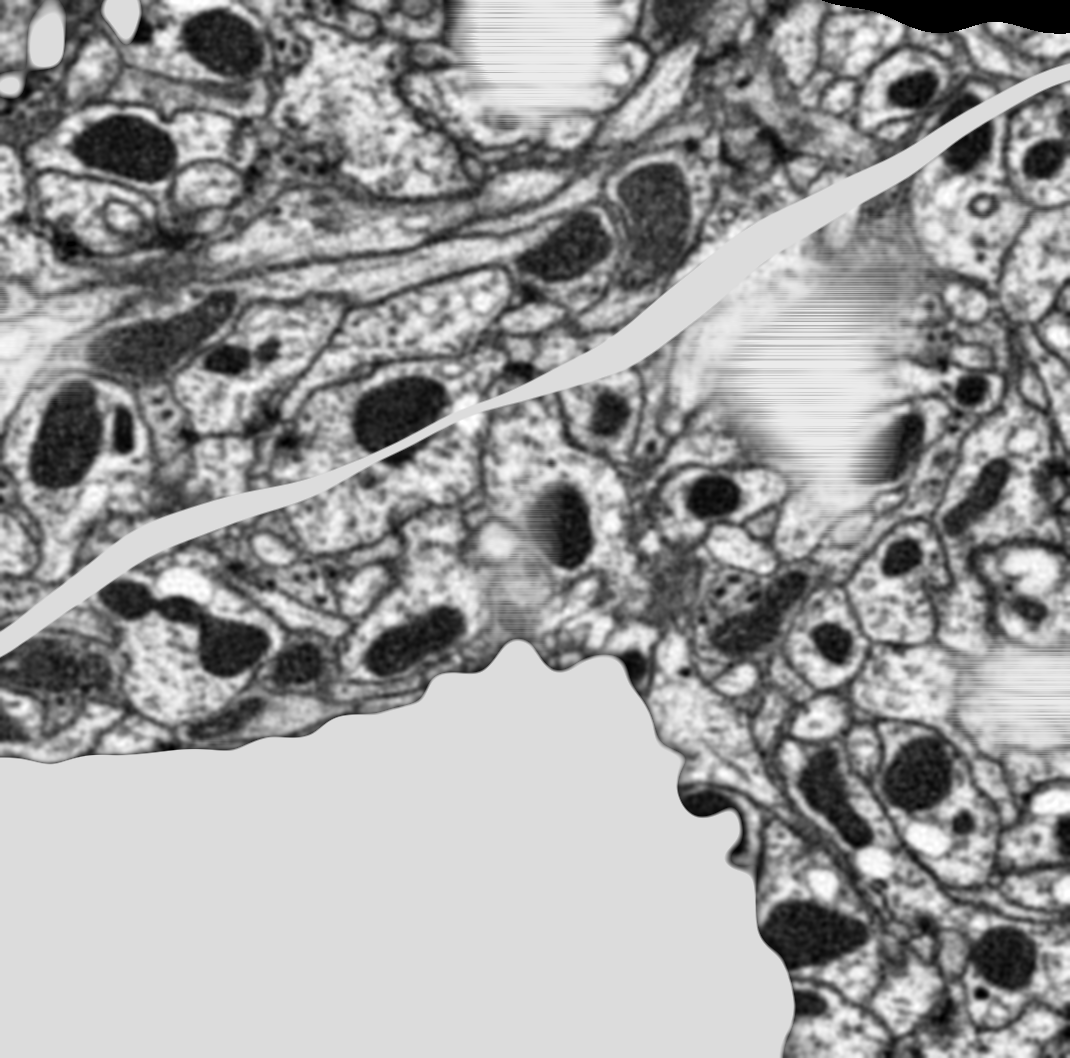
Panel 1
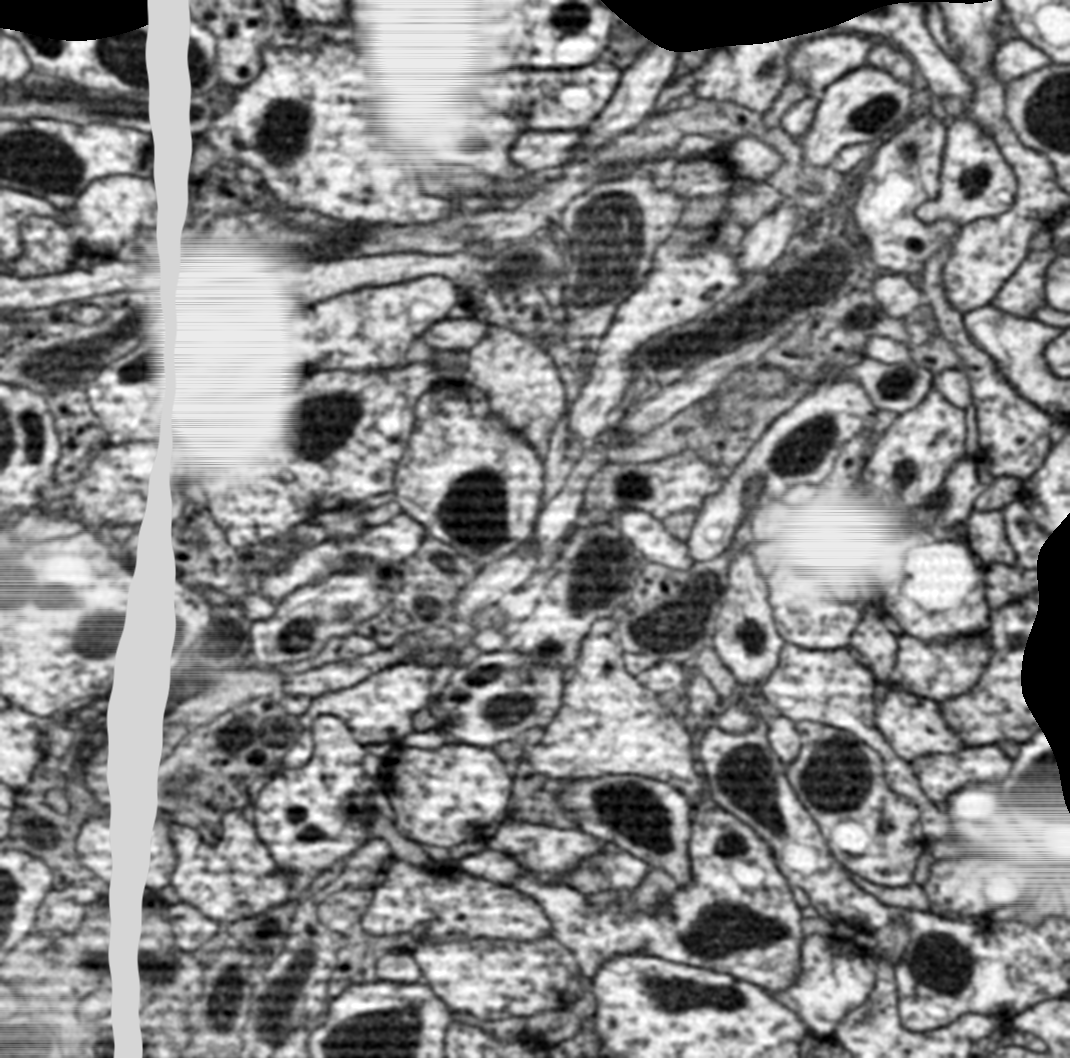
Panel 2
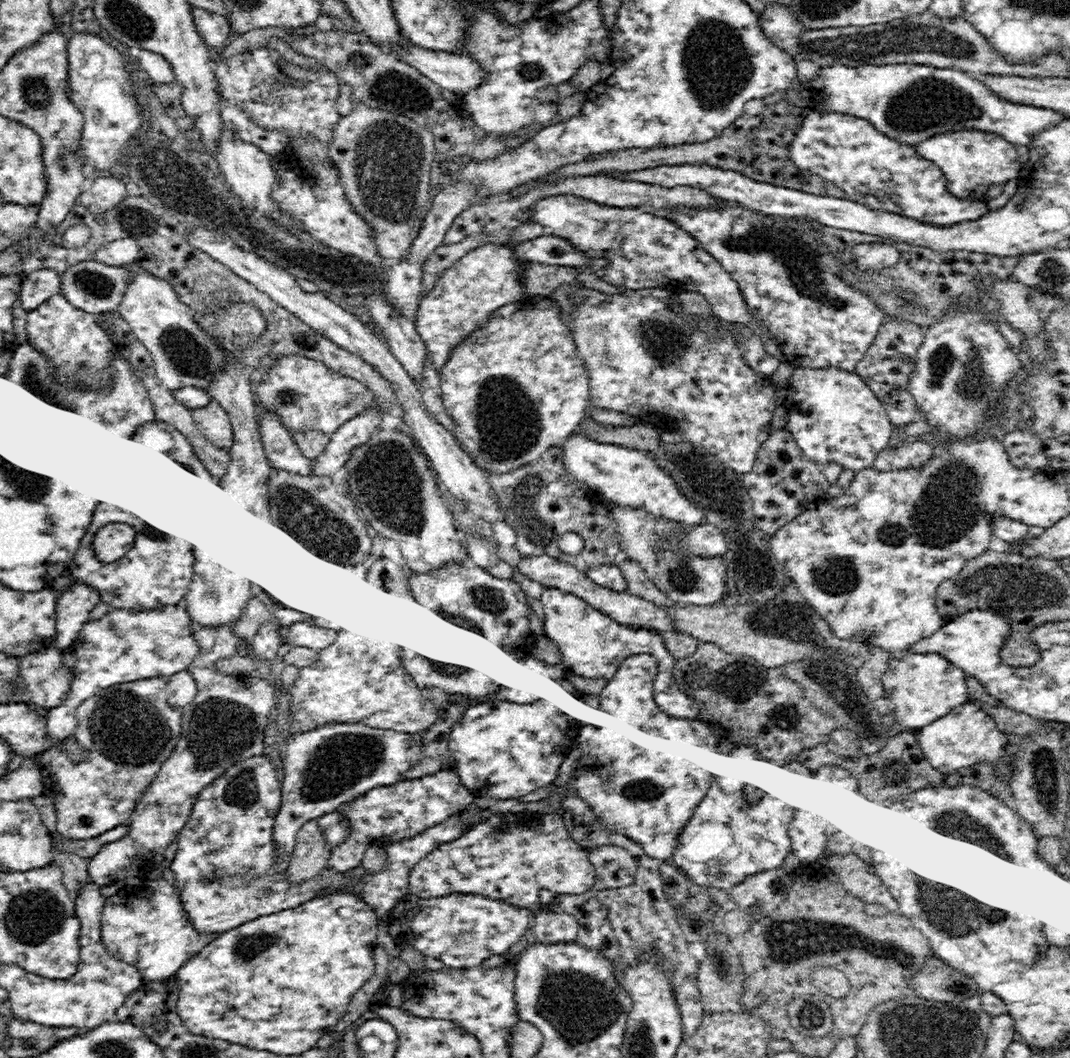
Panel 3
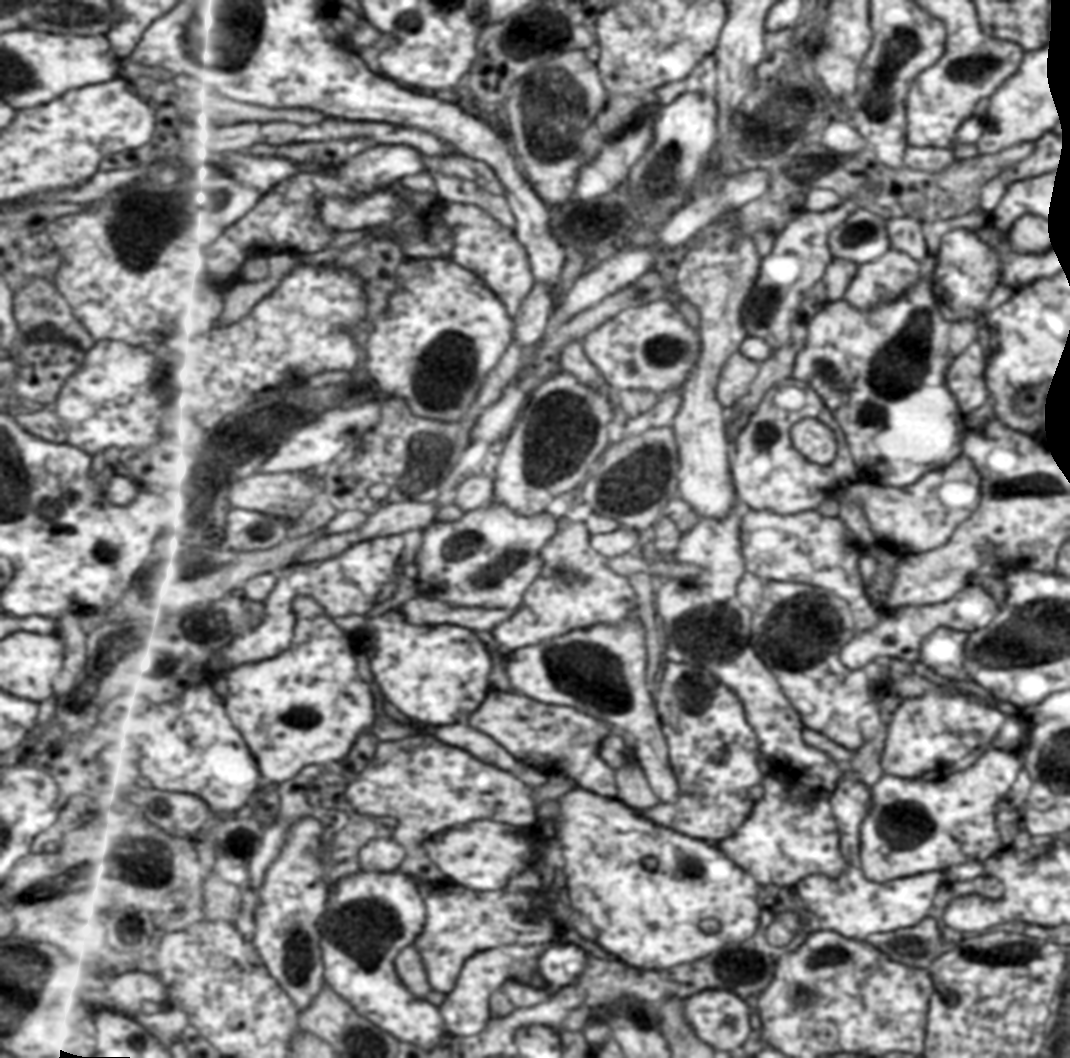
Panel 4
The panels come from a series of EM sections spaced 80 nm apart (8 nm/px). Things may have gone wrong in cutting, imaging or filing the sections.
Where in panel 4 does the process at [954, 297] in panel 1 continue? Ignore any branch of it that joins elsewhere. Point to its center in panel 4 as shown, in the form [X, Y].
[840, 138]

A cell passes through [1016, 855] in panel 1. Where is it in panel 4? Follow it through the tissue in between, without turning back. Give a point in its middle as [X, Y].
[943, 651]

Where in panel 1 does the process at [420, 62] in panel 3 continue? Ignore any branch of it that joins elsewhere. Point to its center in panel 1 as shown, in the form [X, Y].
[568, 133]

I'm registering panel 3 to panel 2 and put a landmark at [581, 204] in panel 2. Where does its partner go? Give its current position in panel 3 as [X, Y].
[422, 129]

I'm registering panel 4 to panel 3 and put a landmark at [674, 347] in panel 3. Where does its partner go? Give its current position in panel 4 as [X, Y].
[275, 313]

